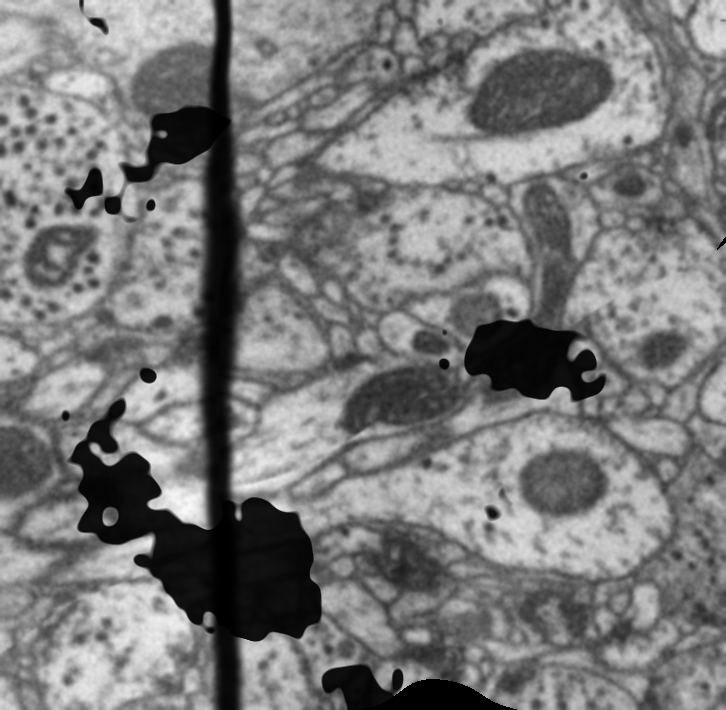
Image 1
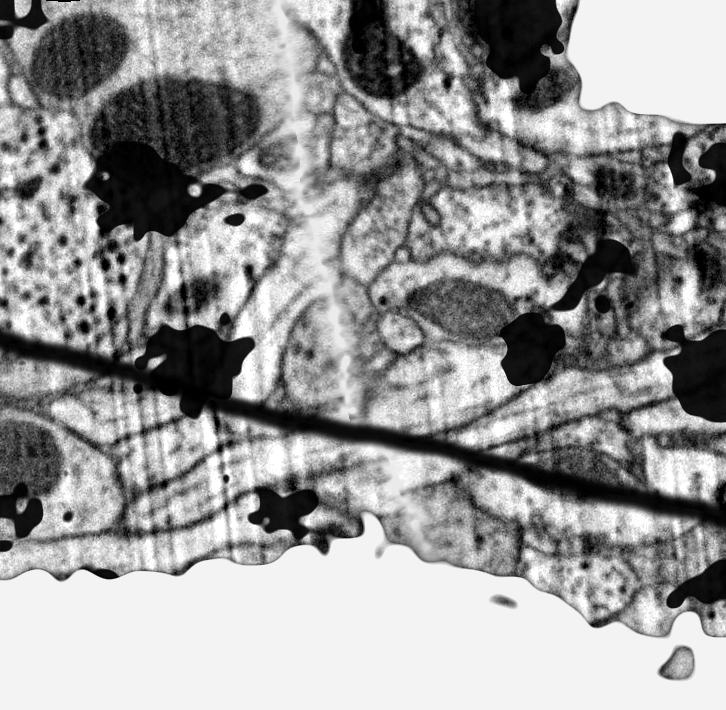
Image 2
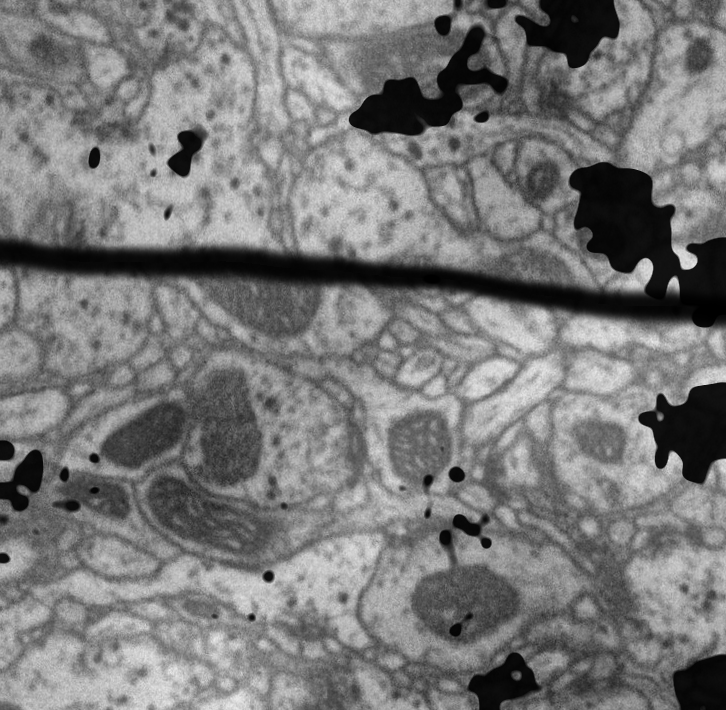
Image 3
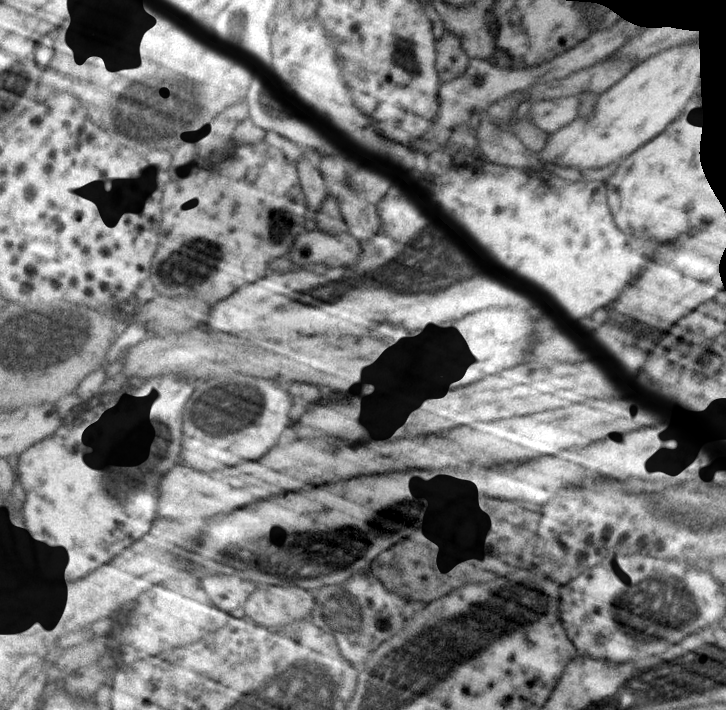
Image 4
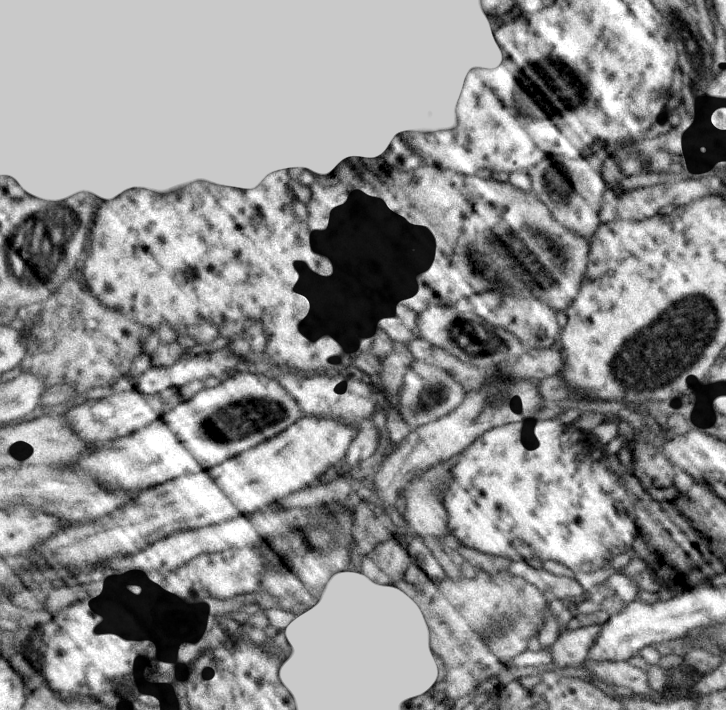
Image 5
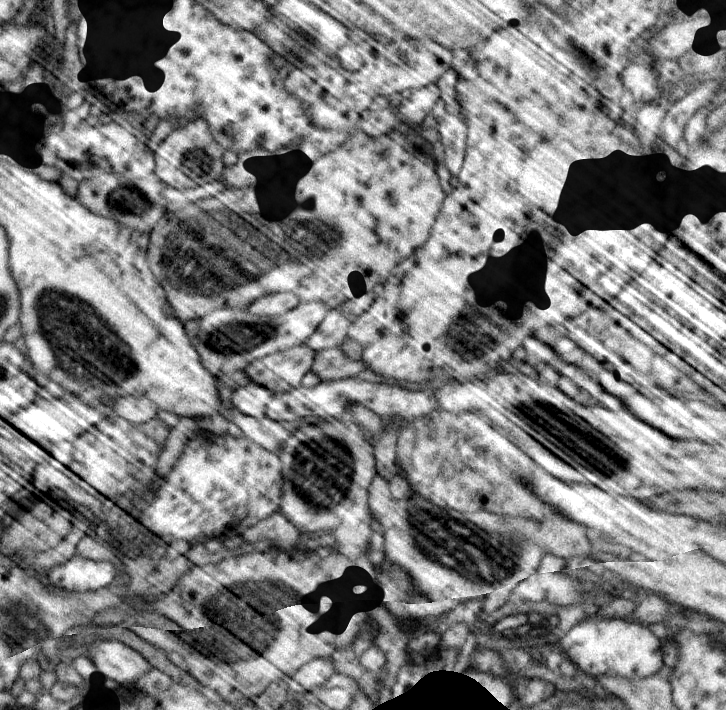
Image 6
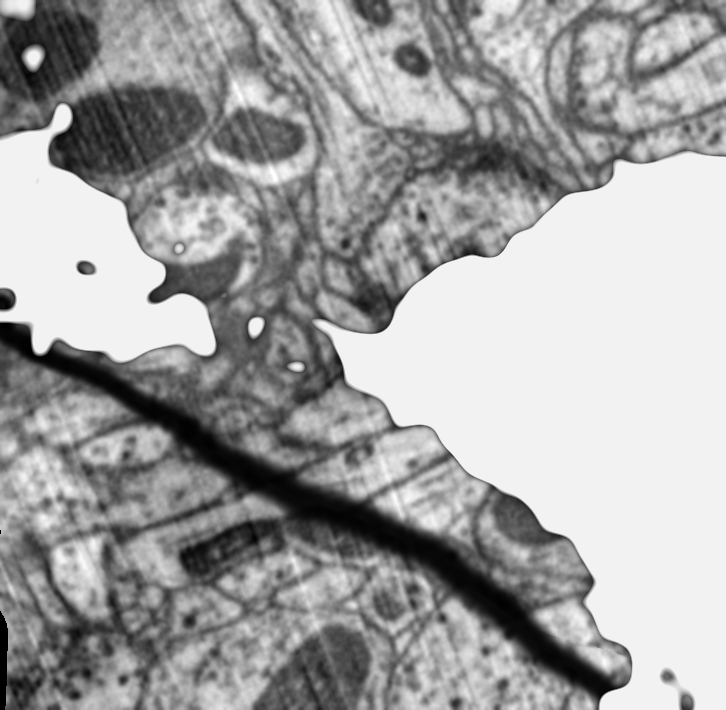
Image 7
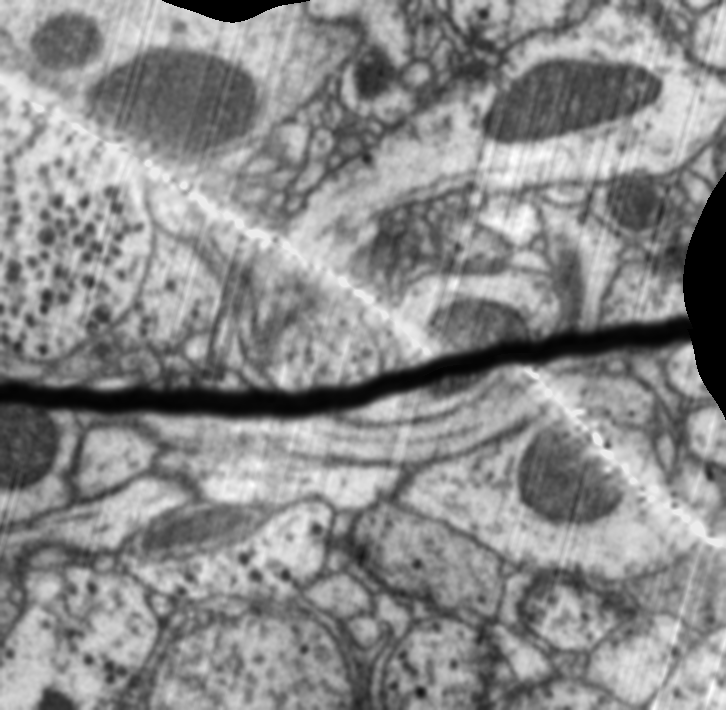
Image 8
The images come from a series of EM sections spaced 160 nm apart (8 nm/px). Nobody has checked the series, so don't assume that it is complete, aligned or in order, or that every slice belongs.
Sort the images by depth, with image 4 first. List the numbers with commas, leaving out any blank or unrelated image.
4, 7, 2, 8, 1, 5, 6, 3

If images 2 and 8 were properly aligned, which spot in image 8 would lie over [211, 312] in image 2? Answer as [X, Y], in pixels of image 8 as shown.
[221, 323]

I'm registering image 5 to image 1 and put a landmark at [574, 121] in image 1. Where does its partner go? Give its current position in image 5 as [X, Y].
[596, 114]

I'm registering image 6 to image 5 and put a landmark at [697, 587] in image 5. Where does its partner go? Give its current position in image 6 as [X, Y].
[49, 582]

